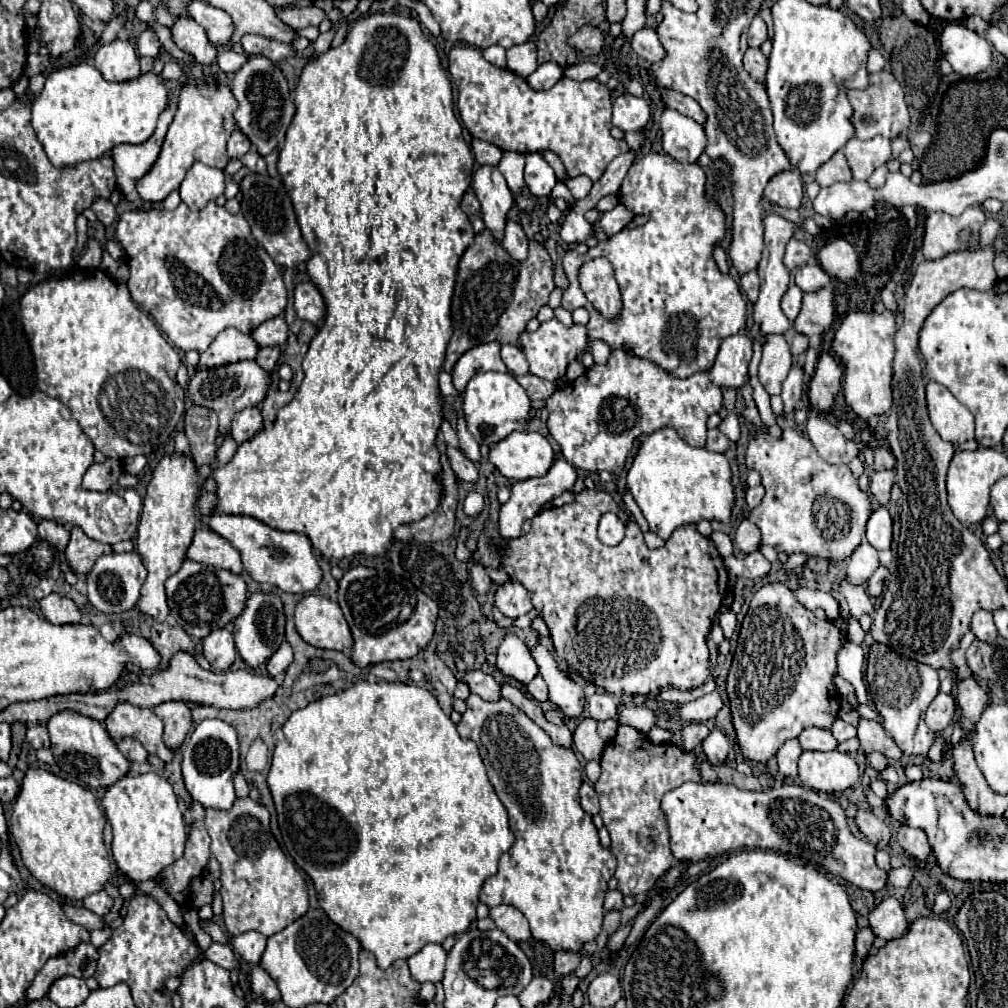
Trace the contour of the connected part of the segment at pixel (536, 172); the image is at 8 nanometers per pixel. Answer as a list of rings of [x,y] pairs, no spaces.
[[[527,153],[525,159],[527,159],[525,185],[527,185],[529,193],[535,197],[549,197],[551,189],[557,183],[555,171],[539,153]]]

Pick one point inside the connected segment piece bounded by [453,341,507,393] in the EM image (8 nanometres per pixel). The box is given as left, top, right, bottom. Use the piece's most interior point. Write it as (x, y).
(485, 357)

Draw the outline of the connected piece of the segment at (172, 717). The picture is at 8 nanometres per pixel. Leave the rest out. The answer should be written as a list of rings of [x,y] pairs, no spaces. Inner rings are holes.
[[[167,701],[153,707],[153,713],[165,723],[165,745],[171,751],[179,749],[191,729],[191,709],[181,701]]]

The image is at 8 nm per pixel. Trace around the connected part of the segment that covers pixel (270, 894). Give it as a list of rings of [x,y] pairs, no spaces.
[[[251,797],[237,799],[231,809],[207,809],[205,827],[211,837],[211,855],[221,865],[221,899],[223,921],[229,935],[237,937],[245,931],[273,935],[299,919],[309,907],[307,883],[289,859],[269,827],[269,811]]]

